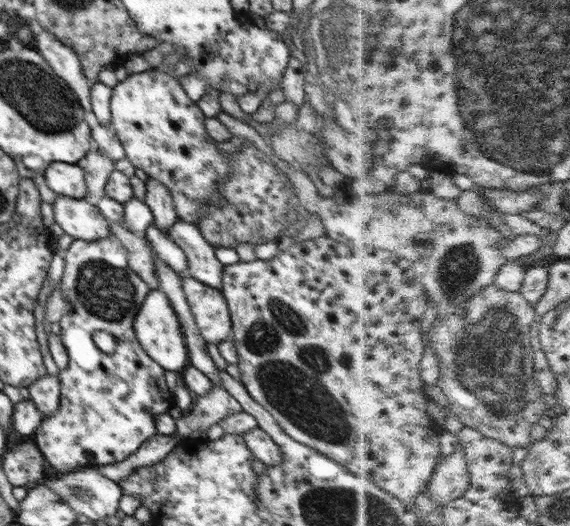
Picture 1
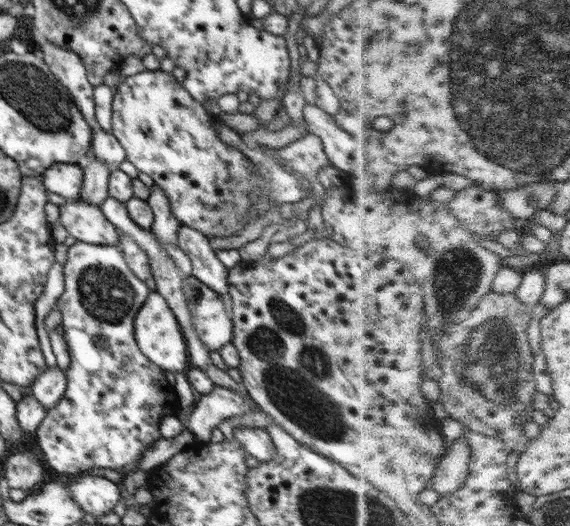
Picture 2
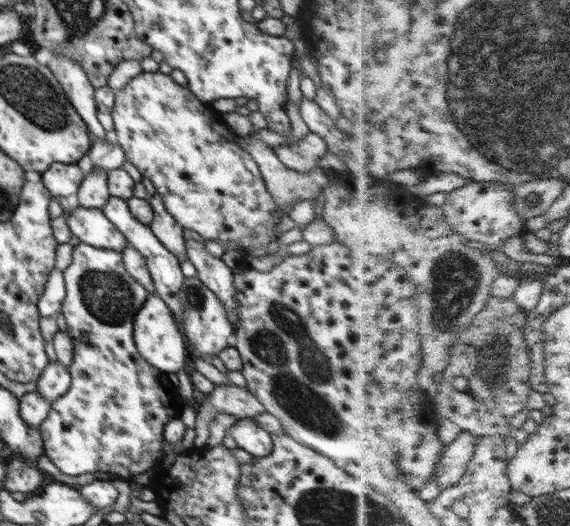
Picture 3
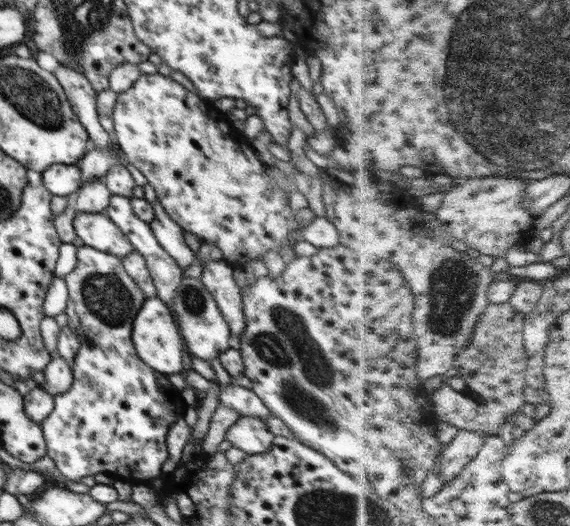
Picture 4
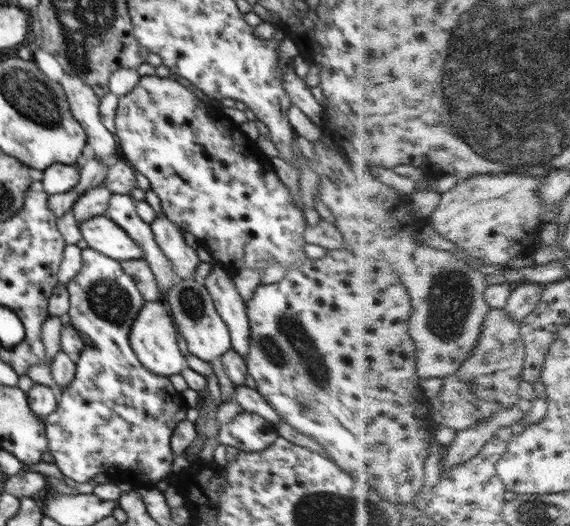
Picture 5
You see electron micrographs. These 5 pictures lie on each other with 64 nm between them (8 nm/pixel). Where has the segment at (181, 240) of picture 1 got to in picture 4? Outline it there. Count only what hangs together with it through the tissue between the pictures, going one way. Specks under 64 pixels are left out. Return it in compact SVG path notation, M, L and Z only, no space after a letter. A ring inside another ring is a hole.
M183 231L186 244L193 250L195 257L203 266L201 281L215 298L224 320L227 321L233 343L240 348L240 338L245 331L246 319L243 313L243 298L241 288L234 281L233 266L224 260L200 259L198 249L204 242L200 237L188 231Z

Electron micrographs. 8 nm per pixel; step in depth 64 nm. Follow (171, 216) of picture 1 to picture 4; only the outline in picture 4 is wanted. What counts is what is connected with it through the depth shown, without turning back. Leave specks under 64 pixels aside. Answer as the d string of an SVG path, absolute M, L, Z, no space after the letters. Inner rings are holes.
M158 200L151 205L154 210L154 219L149 226L158 244L178 263L184 273L184 270L197 260L193 250L186 244L184 230L168 217Z

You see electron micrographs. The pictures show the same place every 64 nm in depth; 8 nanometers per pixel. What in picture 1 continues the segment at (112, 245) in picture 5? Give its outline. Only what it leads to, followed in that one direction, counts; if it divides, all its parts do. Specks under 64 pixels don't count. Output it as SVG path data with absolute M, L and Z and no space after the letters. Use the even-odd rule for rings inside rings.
M58 195L51 207L54 210L54 222L72 238L92 242L110 238L112 234L108 220L86 199Z

